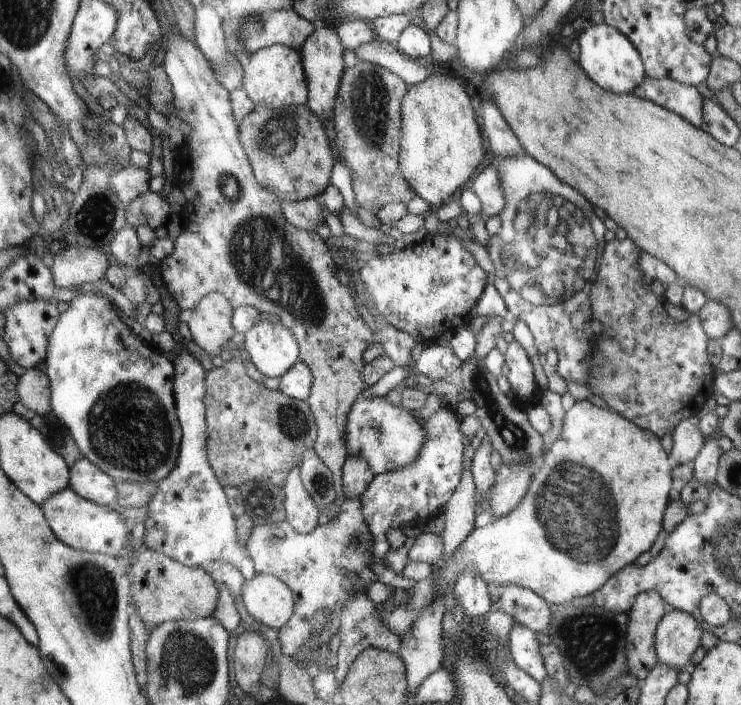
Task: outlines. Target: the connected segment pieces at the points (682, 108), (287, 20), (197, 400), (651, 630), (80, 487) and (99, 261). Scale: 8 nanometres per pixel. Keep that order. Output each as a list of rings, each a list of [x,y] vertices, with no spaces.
[[[645,76],[633,94],[674,112],[696,127],[702,125],[702,104],[704,102],[695,87],[682,86],[680,82],[670,77],[656,79]]]
[[[292,8],[275,9],[247,19],[239,37],[249,54],[277,43],[300,51],[316,28],[316,23],[299,16]]]
[[[187,351],[176,354],[174,398],[183,429],[183,443],[175,471],[159,484],[158,493],[149,503],[149,520],[145,523],[141,546],[156,549],[188,567],[204,567],[208,563],[225,561],[234,566],[245,580],[250,580],[256,574],[254,562],[247,546],[238,540],[234,514],[228,508],[222,485],[206,460],[205,370]]]
[[[652,590],[641,594],[628,612],[627,670],[638,680],[660,666],[655,654],[655,633],[667,610],[661,594]]]
[[[78,460],[70,468],[70,488],[83,500],[115,509],[117,489],[114,480],[90,461]]]
[[[69,241],[62,251],[51,258],[56,287],[74,290],[74,286],[93,284],[101,280],[106,272],[106,266],[108,266],[108,262],[106,262],[108,252],[109,249],[85,248]]]

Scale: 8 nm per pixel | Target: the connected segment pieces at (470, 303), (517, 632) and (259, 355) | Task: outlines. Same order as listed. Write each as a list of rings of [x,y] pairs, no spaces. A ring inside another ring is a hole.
[[[430,233],[419,244],[405,247],[389,254],[379,253],[362,268],[361,278],[367,292],[373,299],[378,314],[386,318],[395,330],[407,333],[416,343],[428,345],[449,330],[461,325],[468,326],[473,318],[475,305],[483,297],[486,274],[478,266],[470,252],[463,248],[460,239],[454,235],[441,236]]]
[[[521,625],[514,626],[509,633],[507,646],[515,666],[540,684],[547,678],[543,647],[537,642],[533,631]]]
[[[261,320],[244,336],[240,354],[266,377],[281,378],[297,364],[299,342],[286,326]]]

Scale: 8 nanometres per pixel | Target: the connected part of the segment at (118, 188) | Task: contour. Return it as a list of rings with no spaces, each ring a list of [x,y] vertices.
[[[129,165],[109,176],[109,188],[116,199],[127,206],[133,199],[149,190],[151,176],[146,168]]]

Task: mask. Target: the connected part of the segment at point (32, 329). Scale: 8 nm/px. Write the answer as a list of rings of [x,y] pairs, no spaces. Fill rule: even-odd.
[[[25,301],[12,306],[4,314],[6,323],[3,340],[7,343],[11,358],[25,370],[37,367],[41,360],[45,360],[48,340],[62,317],[57,306],[49,301]]]

